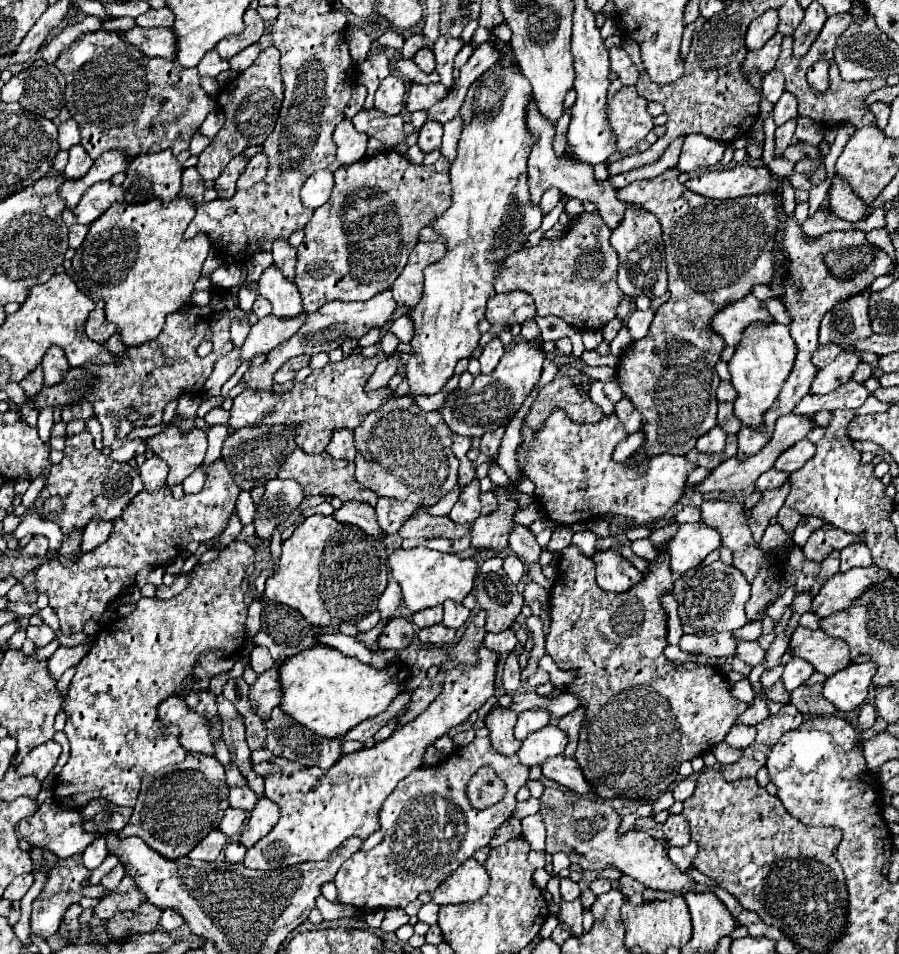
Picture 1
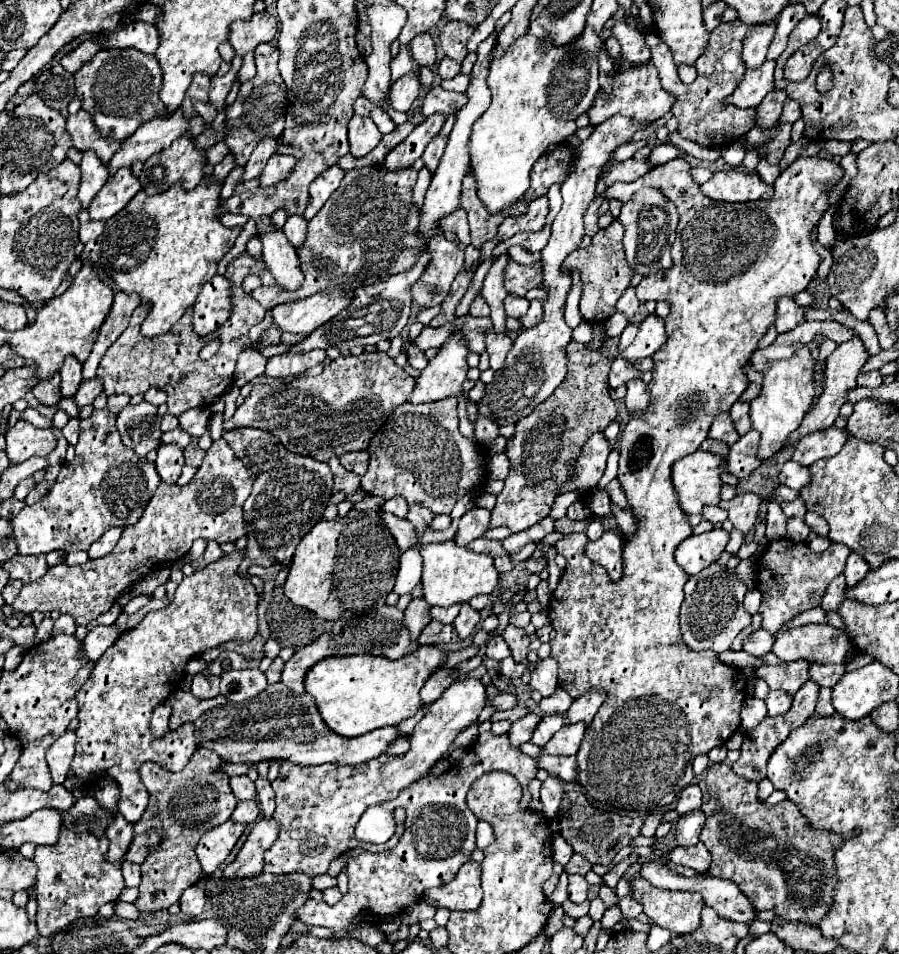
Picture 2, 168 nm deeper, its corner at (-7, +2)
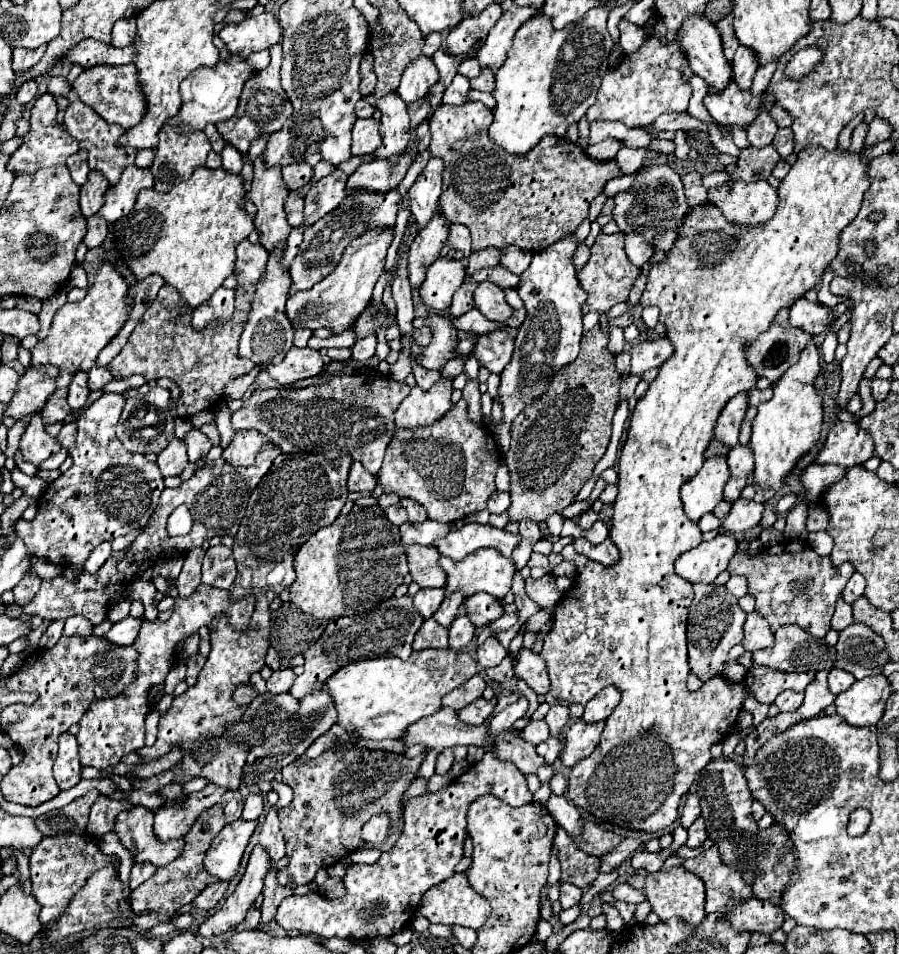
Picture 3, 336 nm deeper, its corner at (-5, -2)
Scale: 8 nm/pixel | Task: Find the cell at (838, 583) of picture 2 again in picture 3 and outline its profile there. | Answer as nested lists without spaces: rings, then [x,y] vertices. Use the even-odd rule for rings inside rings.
[[[839,598],[839,600],[837,600],[837,606],[835,606],[835,614],[833,614],[833,618],[831,618],[831,628],[843,630],[845,626],[853,624],[851,616],[853,616],[851,606],[849,606],[849,604],[843,604],[843,600]]]

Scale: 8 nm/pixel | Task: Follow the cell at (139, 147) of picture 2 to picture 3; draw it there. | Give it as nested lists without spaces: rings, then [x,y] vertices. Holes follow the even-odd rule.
[[[231,58],[229,62],[219,62],[215,68],[199,68],[187,76],[181,86],[181,110],[177,116],[168,119],[165,124],[172,126],[178,133],[187,130],[203,130],[207,124],[219,124],[229,120],[237,110],[237,100],[241,88],[247,78],[251,78],[255,70],[241,58]]]

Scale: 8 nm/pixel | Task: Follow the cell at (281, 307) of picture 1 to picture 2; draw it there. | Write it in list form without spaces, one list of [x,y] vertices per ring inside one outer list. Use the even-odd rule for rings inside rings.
[[[263,216],[261,220],[257,220],[257,230],[263,244],[263,260],[269,264],[277,286],[285,290],[297,290],[303,284],[303,272],[299,268],[295,248],[271,222],[271,216]]]

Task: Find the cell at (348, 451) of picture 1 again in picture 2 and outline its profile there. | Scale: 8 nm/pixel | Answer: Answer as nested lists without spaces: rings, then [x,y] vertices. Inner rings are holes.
[[[347,452],[339,458],[341,466],[349,472],[355,472],[357,476],[363,476],[369,466],[369,454],[367,452]]]

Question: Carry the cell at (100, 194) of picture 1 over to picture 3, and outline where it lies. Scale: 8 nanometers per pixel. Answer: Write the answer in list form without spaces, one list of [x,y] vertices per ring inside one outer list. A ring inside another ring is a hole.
[[[137,166],[125,168],[121,174],[121,180],[105,192],[105,202],[99,208],[97,216],[101,216],[107,222],[119,220],[133,208],[139,190],[151,188],[151,186],[153,186],[153,180],[151,180],[151,172],[147,168],[143,168],[143,170]]]

